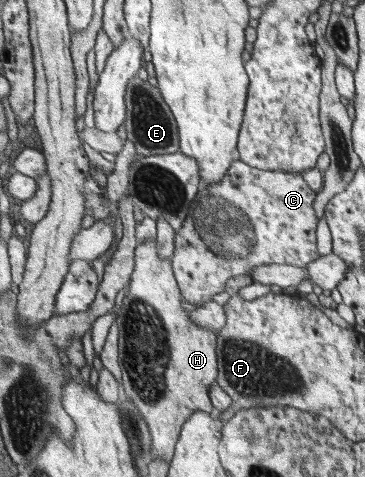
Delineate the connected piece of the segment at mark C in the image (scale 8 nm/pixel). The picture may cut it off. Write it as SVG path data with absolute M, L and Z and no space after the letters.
M235 161L223 182L202 187L193 202L191 213L179 232L176 232L175 254L172 259L186 302L203 306L213 296L225 292L231 278L251 275L252 267L268 264L289 264L307 269L322 255L317 248L319 217L314 204L318 192L313 190L301 173L265 171Z

